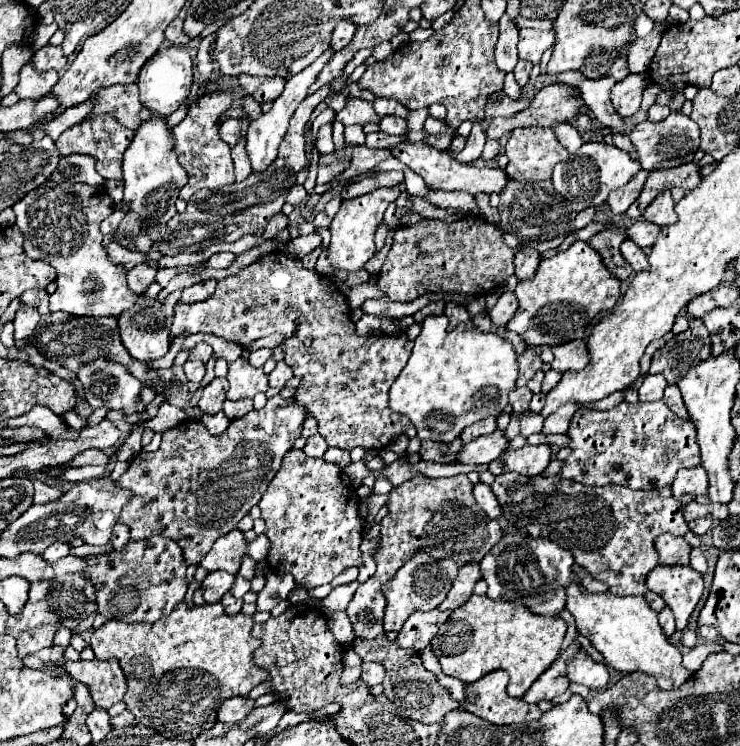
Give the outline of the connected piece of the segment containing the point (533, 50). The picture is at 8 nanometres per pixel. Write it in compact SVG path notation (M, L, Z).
M522 29L518 53L520 59L526 59L533 65L539 63L542 53L552 47L554 43L554 29L540 31L540 29Z

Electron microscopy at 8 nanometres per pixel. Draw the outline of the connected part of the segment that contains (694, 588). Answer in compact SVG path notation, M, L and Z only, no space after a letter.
M656 567L646 579L646 587L658 593L676 617L678 631L684 631L688 619L702 597L704 581L692 567Z

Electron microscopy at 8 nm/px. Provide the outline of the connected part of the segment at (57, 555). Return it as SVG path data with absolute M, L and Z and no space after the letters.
M52 543L52 545L42 553L42 557L52 563L52 561L58 561L58 559L66 557L68 553L70 553L70 545L68 545L68 543Z

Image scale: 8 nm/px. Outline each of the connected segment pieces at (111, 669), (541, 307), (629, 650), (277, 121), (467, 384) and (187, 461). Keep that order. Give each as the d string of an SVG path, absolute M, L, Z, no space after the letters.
M116 659L108 661L66 661L66 671L88 687L90 697L94 701L94 707L106 709L110 717L120 715L124 705L124 693L126 693L126 677L116 663Z
M576 241L568 251L558 251L554 257L544 259L530 283L520 281L516 297L520 307L506 329L518 333L528 345L556 347L586 337L592 319L600 311L608 311L616 305L620 297L620 281L604 267L598 251L586 241Z
M568 583L566 609L576 619L576 629L582 633L590 645L602 653L604 661L622 673L644 671L658 679L660 689L678 689L690 679L690 671L682 667L680 651L668 641L658 625L658 613L650 609L644 597L620 597L612 591L590 593L578 583Z
M328 49L324 55L320 55L320 57L318 57L310 67L306 67L302 73L294 75L292 79L288 79L288 81L286 81L286 87L284 87L284 91L282 91L282 95L274 101L272 109L270 109L268 113L262 113L258 119L250 121L250 127L248 127L248 133L246 133L246 153L248 153L248 157L250 157L250 163L252 163L252 171L254 171L254 173L266 171L266 169L276 161L278 147L280 147L280 143L282 143L282 139L284 139L284 135L286 135L286 131L288 131L288 121L290 121L292 113L296 111L298 103L306 97L308 87L316 81L318 73L322 71L324 63L328 63L328 57L330 57L332 53L334 53L334 51Z
M426 317L420 337L414 341L412 355L390 389L390 409L406 415L418 431L422 441L450 443L460 435L464 427L484 417L500 415L508 405L508 393L516 387L518 361L512 343L496 333L484 333L472 325L472 321L448 331L448 317Z
M276 395L268 399L264 409L252 409L242 419L234 419L222 435L210 435L202 421L184 421L178 427L164 431L160 449L136 455L130 469L116 481L118 487L134 493L132 501L120 515L120 523L130 527L130 539L148 539L152 535L170 537L182 547L186 563L200 563L200 559L204 559L204 555L212 549L212 543L220 535L236 529L238 521L260 501L268 483L278 473L282 457L302 435L302 423L306 417L308 411L304 411L304 407L300 407L294 399Z

